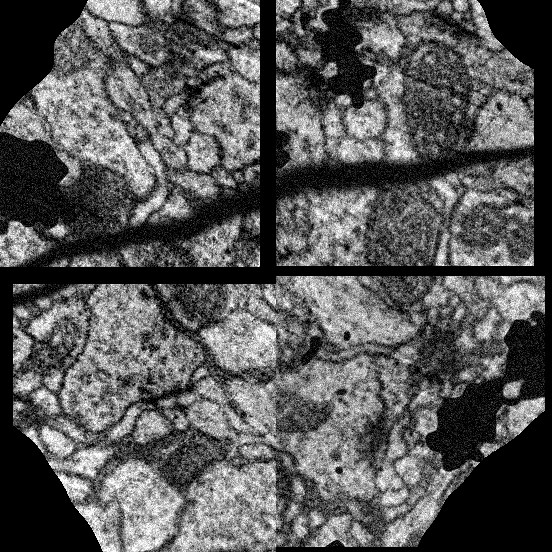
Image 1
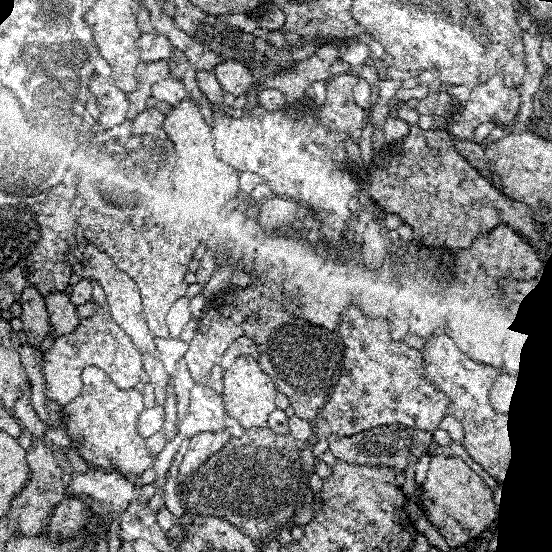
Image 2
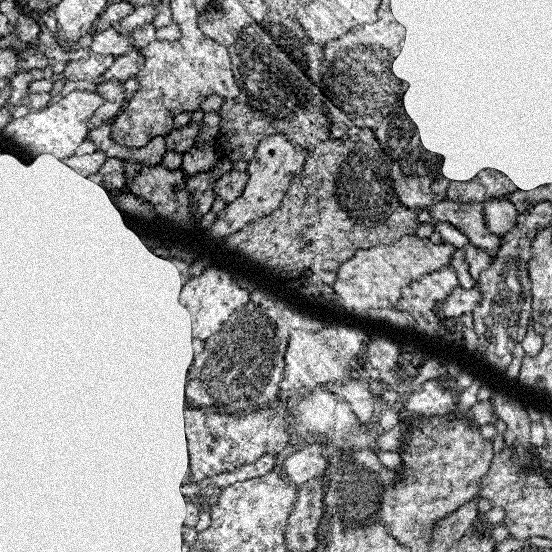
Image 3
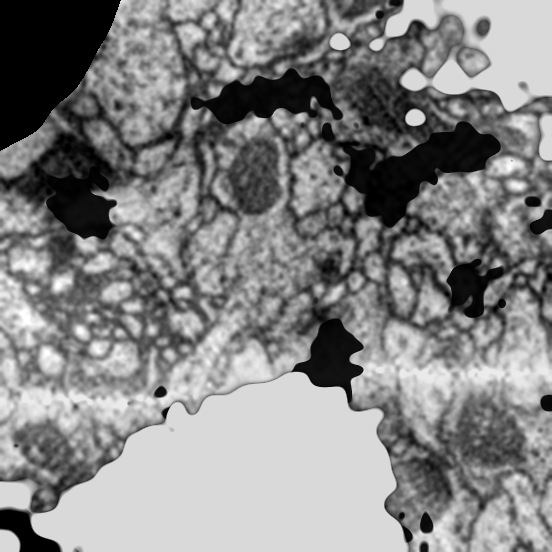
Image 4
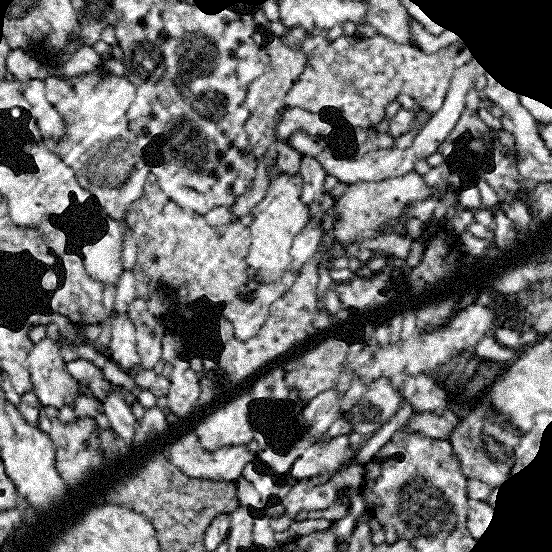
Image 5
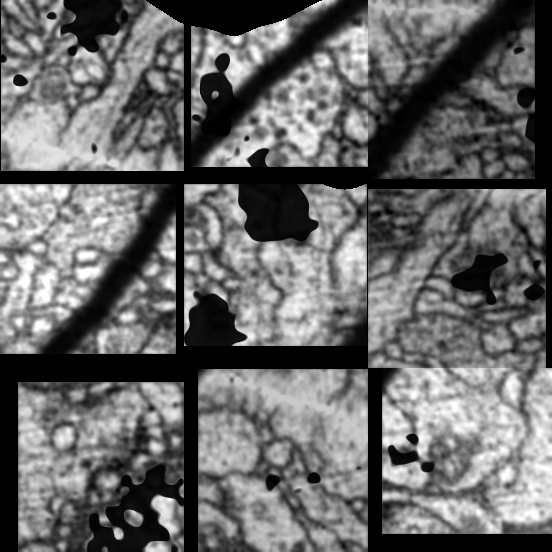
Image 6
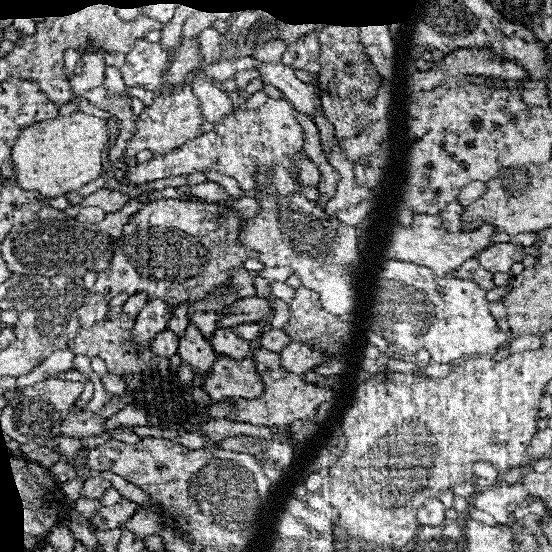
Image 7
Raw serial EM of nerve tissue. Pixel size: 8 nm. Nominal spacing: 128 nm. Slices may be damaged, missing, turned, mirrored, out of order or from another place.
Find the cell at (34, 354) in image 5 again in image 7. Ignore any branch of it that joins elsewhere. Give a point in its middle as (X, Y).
(65, 248)

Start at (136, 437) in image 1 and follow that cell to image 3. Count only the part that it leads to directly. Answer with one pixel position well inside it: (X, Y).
(306, 466)

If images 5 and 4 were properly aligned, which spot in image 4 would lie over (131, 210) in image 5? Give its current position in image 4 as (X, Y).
(400, 445)

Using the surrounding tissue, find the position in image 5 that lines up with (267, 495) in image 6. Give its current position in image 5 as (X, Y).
(334, 203)

